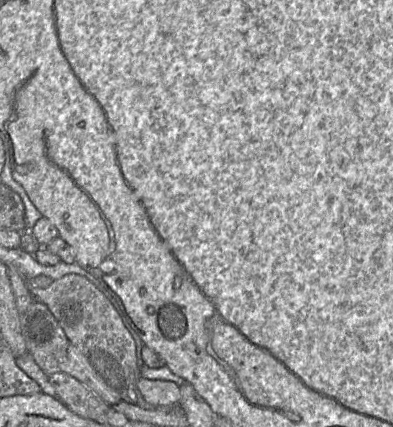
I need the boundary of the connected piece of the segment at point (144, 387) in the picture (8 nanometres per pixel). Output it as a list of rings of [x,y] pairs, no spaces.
[[[140,377],[137,389],[147,403],[156,407],[177,406],[181,400],[179,385],[172,381],[151,380]]]

